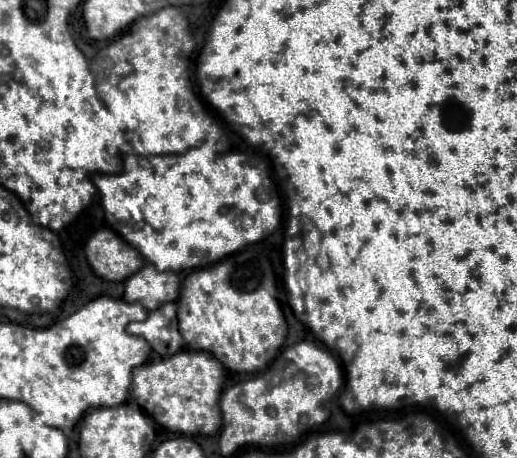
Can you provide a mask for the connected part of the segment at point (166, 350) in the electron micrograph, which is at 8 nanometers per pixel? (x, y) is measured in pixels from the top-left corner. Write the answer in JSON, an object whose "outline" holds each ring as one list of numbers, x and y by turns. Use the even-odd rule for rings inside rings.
{"outline":[[163,303,159,309,151,311,145,321,129,323,127,331,131,335,143,337,161,357,175,355,183,349,183,339,177,327,177,305]]}

